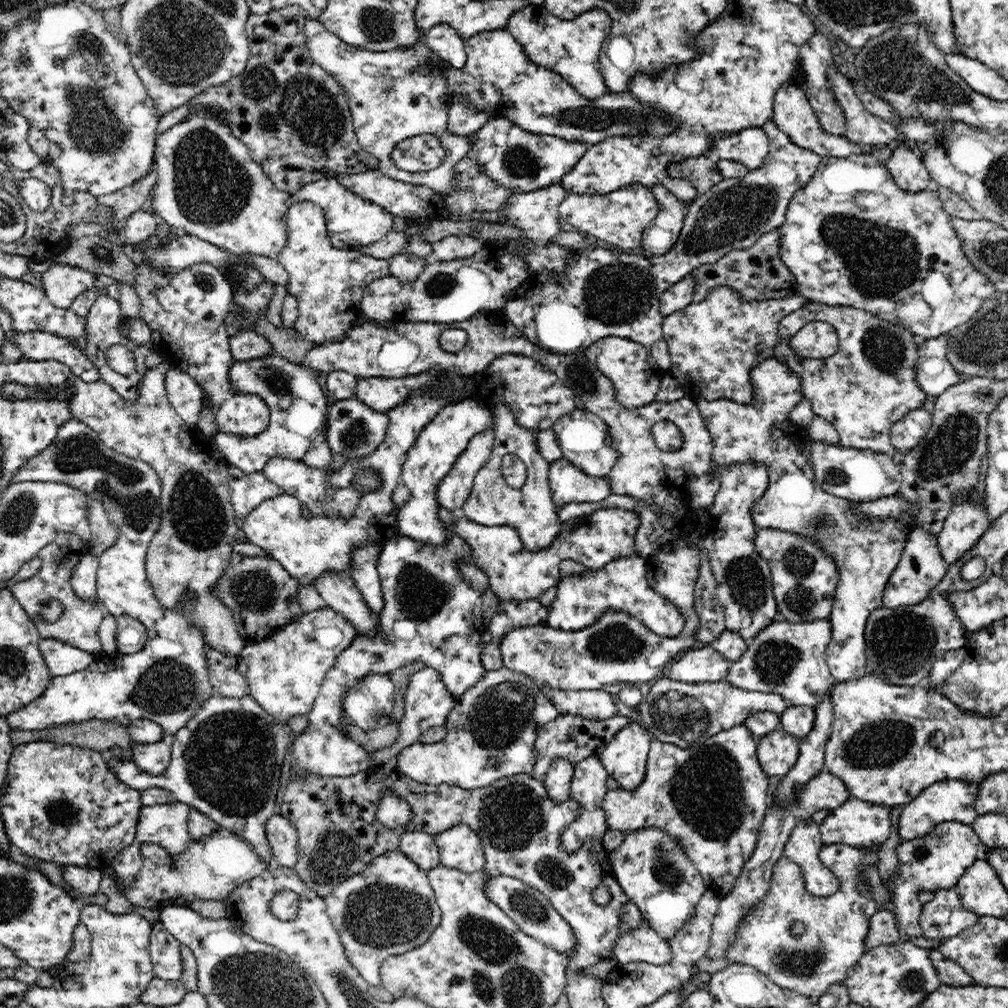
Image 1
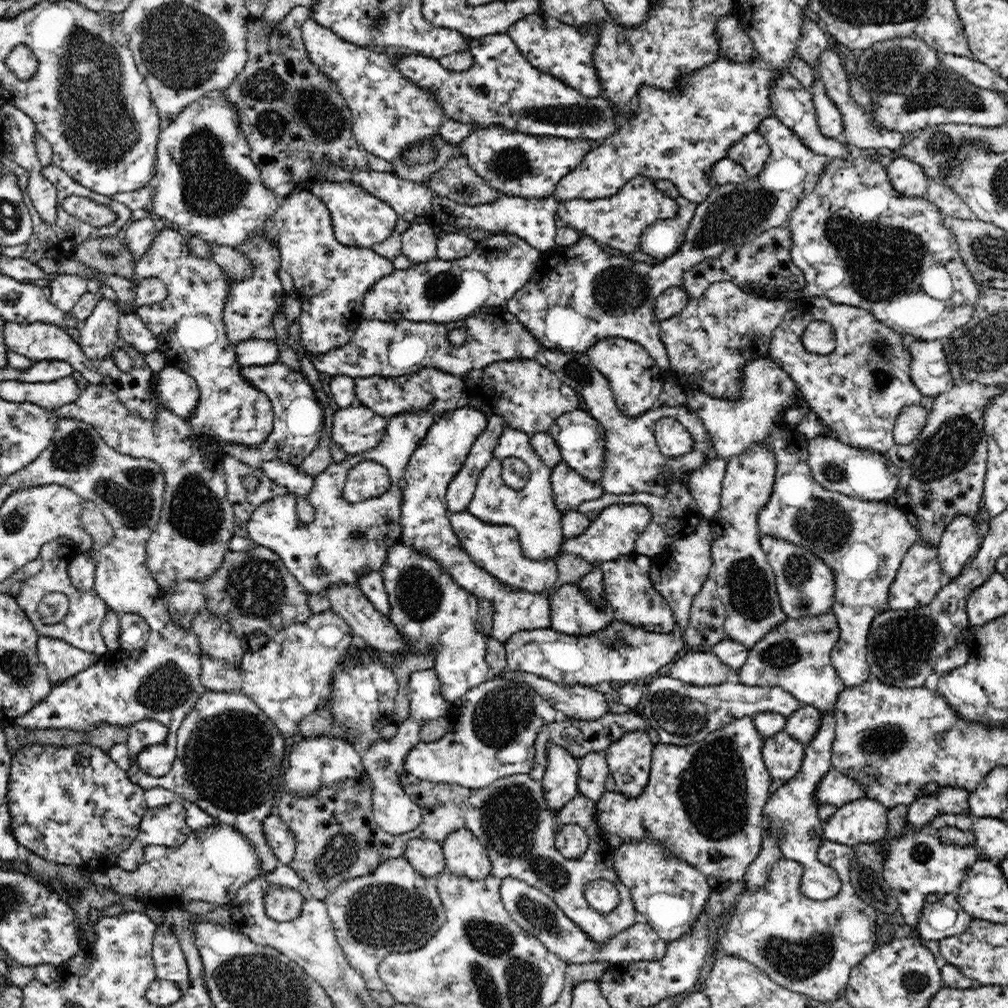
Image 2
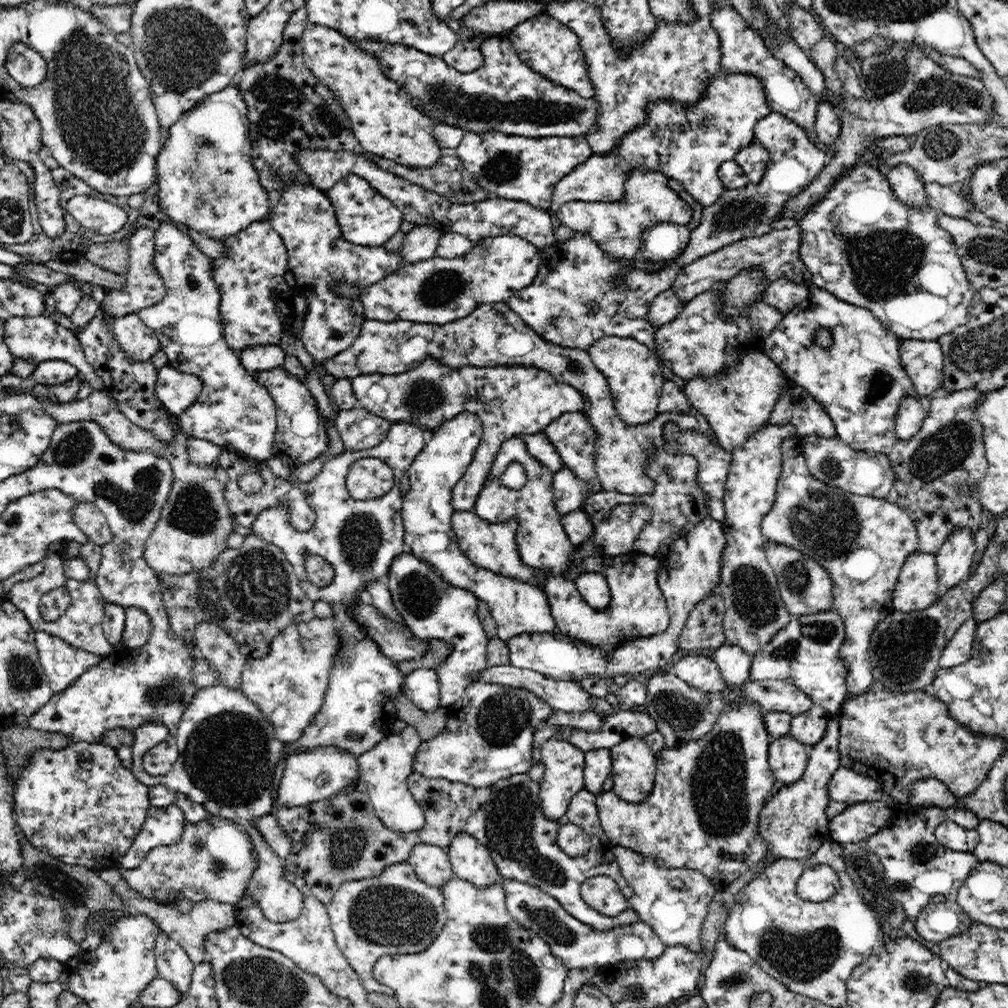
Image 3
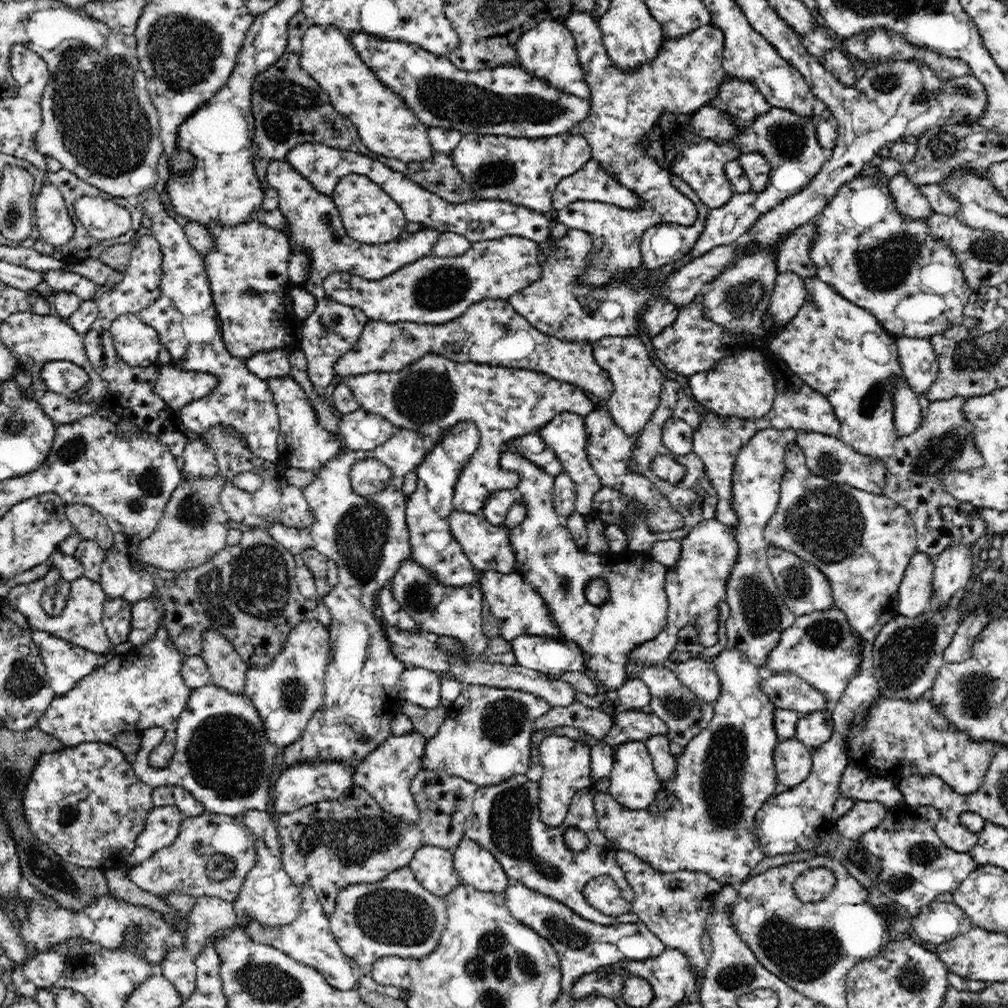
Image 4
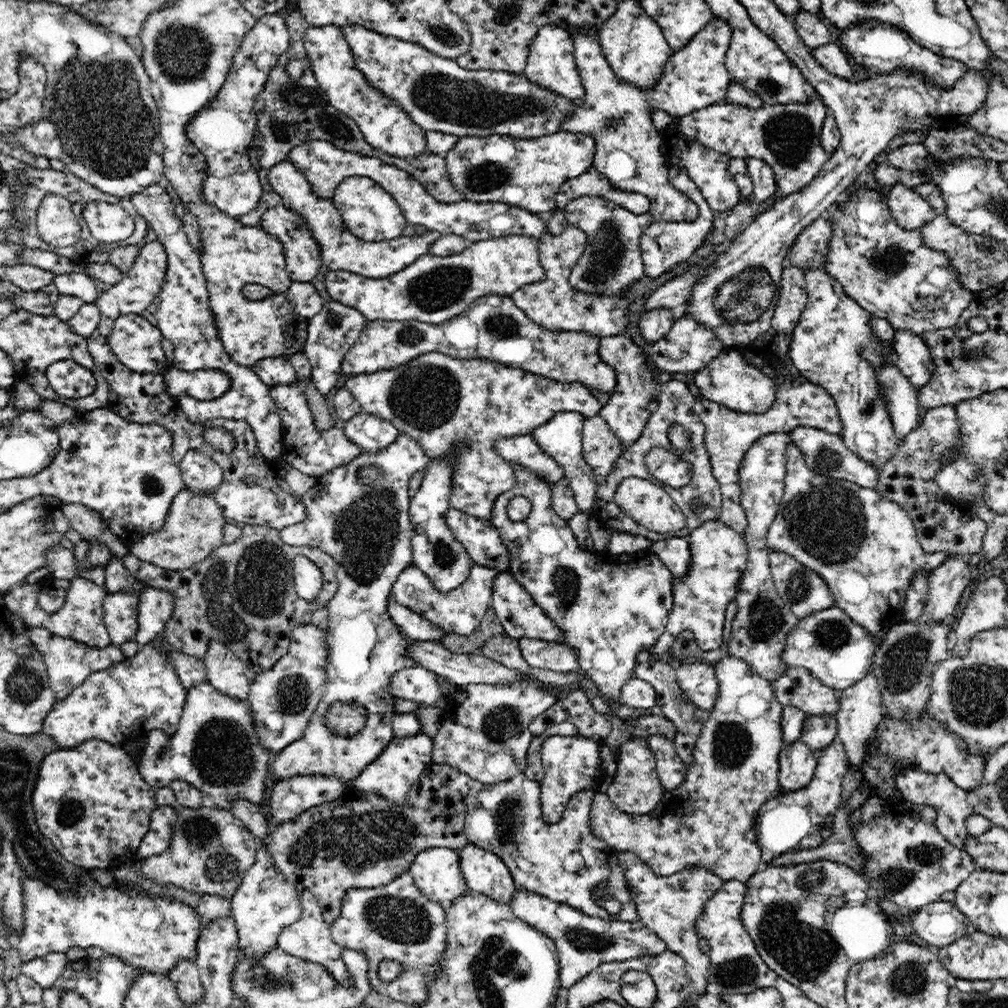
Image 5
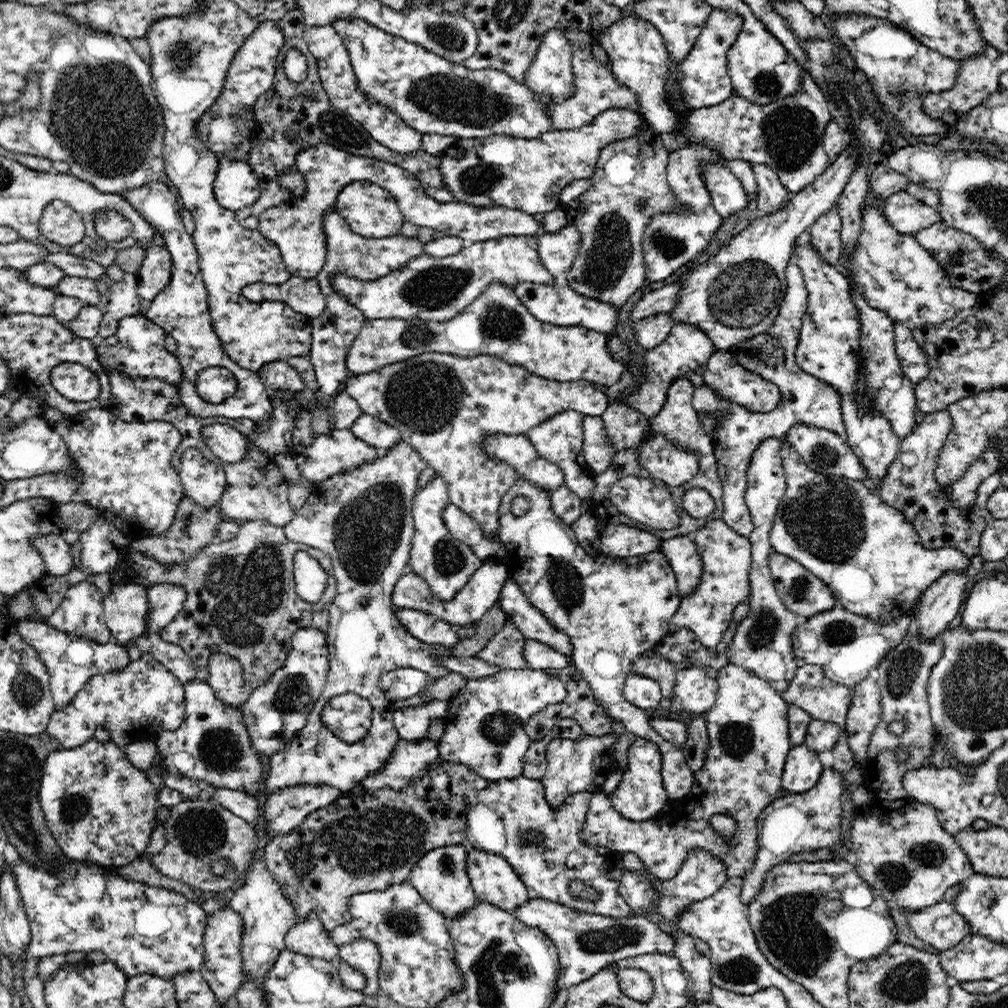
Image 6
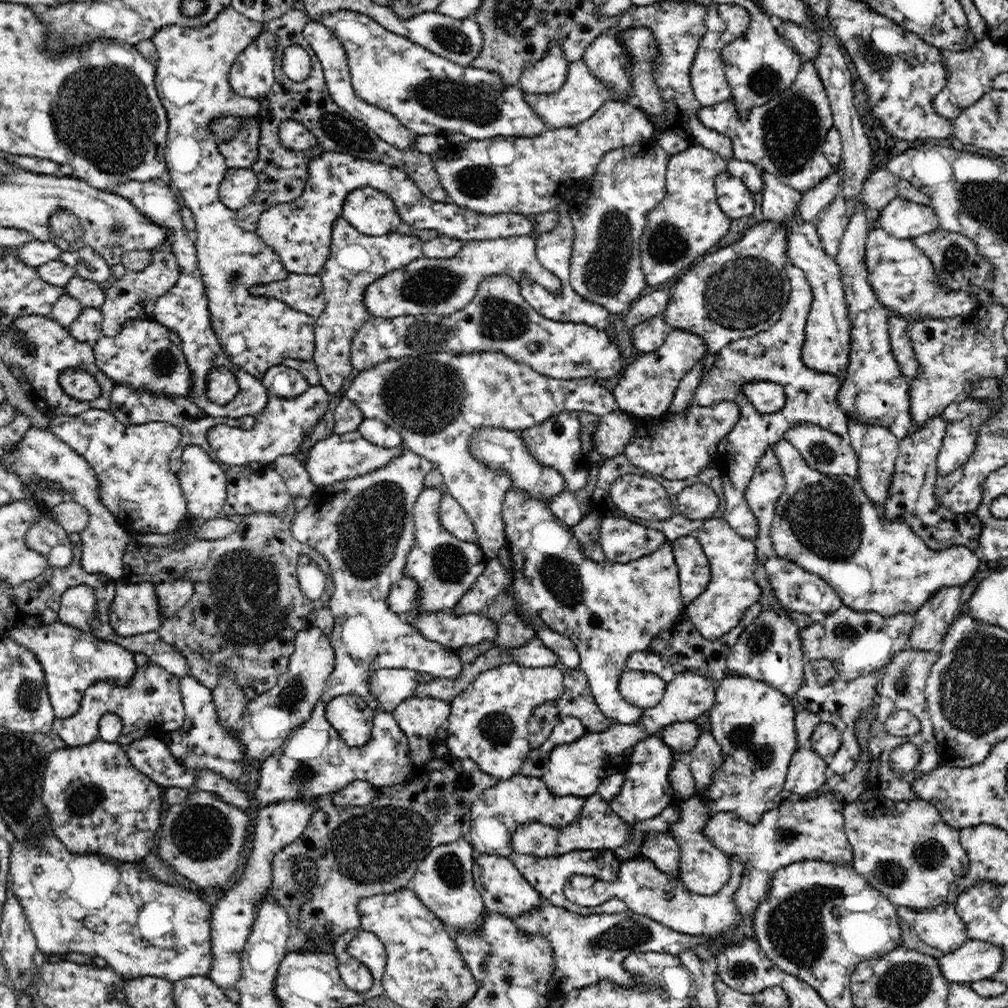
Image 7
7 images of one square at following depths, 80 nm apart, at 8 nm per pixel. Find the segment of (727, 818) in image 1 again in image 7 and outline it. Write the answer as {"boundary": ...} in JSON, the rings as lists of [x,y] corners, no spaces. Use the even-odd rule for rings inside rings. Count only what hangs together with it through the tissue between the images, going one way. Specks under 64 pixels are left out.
{"boundary":[[[726,672],[716,689],[715,703],[710,709],[711,733],[720,745],[723,759],[719,769],[712,773],[708,788],[694,794],[701,797],[711,812],[734,812],[748,824],[756,824],[767,810],[772,810],[779,803],[775,798],[784,790],[788,767],[798,750],[796,711],[791,701],[790,697],[772,685],[737,676],[729,678]],[[596,792],[584,798],[580,812],[568,825],[554,828],[544,824],[543,821],[529,821],[528,824],[520,824],[509,841],[512,849],[520,855],[547,859],[568,854],[570,851],[614,850],[627,846],[632,840],[630,824],[624,822]],[[670,829],[662,834],[650,833],[646,836],[638,855],[650,859],[656,869],[668,877],[674,877],[679,870],[681,849]]]}

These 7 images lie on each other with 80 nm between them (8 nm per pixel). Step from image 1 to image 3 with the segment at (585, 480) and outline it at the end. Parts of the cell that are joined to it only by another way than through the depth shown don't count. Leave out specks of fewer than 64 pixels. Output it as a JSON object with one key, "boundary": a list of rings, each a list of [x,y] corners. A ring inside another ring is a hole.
{"boundary":[[[562,465],[559,471],[553,473],[553,494],[557,511],[565,515],[580,509],[582,503],[594,493],[568,467]]]}

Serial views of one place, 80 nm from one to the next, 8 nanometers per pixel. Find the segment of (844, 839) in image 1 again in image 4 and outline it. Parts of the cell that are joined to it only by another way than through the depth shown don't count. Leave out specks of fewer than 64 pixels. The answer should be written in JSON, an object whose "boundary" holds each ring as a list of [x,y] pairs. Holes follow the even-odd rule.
{"boundary":[[[856,801],[848,812],[837,818],[836,831],[848,840],[860,841],[864,833],[884,820],[888,810],[880,801]]]}

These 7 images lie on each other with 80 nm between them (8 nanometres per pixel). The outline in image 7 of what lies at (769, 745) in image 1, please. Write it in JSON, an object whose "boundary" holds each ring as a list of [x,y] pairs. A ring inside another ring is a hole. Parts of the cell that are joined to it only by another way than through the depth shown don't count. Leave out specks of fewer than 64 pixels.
{"boundary":[[[800,747],[788,767],[784,790],[790,790],[792,794],[799,796],[807,796],[820,790],[830,773],[828,765],[818,753]]]}

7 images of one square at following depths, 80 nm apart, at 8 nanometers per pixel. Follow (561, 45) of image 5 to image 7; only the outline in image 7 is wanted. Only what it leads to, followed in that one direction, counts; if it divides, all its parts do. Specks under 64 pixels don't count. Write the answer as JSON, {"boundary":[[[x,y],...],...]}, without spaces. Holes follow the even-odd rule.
{"boundary":[[[550,46],[544,58],[524,66],[518,85],[528,94],[556,92],[564,84],[569,63],[561,54],[560,47]]]}

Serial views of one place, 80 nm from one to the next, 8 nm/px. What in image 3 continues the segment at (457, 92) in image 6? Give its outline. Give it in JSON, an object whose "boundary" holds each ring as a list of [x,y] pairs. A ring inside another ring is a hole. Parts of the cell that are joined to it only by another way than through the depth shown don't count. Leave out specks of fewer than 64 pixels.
{"boundary":[[[508,38],[486,40],[482,44],[486,63],[472,72],[460,72],[446,64],[442,57],[430,56],[402,43],[369,39],[356,41],[356,44],[377,62],[385,78],[392,79],[416,102],[420,114],[435,123],[442,122],[476,133],[496,131],[535,139],[548,136],[584,137],[596,121],[596,99],[584,98],[532,70],[518,57]]]}

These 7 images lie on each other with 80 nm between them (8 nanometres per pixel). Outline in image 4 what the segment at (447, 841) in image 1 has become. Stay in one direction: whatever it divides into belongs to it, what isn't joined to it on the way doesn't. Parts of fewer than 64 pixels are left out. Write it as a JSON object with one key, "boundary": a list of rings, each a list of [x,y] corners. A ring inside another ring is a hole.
{"boundary":[[[464,837],[459,847],[452,852],[456,873],[461,883],[477,888],[481,892],[504,894],[507,891],[508,876],[490,851],[479,847],[474,840]]]}

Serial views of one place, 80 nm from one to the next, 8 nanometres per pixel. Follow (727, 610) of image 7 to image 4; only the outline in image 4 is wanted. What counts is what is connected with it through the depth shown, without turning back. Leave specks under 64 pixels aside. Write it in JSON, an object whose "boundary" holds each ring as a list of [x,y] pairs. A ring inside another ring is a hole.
{"boundary":[[[711,518],[692,527],[680,541],[679,562],[675,567],[667,567],[665,576],[665,591],[670,598],[666,629],[654,640],[640,644],[630,654],[632,664],[640,667],[648,664],[662,665],[662,662],[666,662],[676,648],[680,630],[688,626],[688,623],[697,628],[698,639],[702,644],[722,643],[717,638],[720,626],[717,608],[719,602],[725,600],[728,576],[737,563],[736,559],[739,559],[739,541],[736,540],[735,529]]]}

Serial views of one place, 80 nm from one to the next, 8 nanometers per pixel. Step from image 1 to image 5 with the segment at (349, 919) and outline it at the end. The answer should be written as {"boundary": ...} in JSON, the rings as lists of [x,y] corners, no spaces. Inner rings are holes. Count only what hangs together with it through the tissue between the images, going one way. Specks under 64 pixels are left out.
{"boundary":[[[404,872],[398,879],[392,879],[383,887],[353,889],[348,891],[343,900],[343,911],[338,919],[331,924],[330,930],[334,942],[343,949],[361,950],[372,969],[369,980],[373,990],[392,997],[394,1000],[409,1005],[420,1006],[420,1003],[430,1000],[430,984],[441,978],[443,972],[444,954],[447,950],[447,920],[445,909],[440,904],[434,904],[416,886],[412,874]],[[385,962],[398,963],[400,974],[392,981],[380,978],[379,968]]]}

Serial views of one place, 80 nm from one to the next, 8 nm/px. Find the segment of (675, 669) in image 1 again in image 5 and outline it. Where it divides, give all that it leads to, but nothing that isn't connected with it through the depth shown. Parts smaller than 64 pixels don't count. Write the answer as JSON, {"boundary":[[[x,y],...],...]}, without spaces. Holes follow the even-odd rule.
{"boundary":[[[686,663],[677,670],[681,696],[693,706],[711,710],[715,705],[719,684],[715,667],[706,663]]]}

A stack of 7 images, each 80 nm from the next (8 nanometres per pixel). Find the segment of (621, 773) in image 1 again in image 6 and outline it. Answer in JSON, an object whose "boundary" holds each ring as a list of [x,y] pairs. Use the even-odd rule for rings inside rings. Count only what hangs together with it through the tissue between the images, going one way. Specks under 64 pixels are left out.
{"boundary":[[[634,738],[628,748],[628,762],[625,769],[621,770],[622,782],[617,790],[610,796],[612,806],[620,814],[632,821],[643,825],[648,820],[654,819],[670,802],[666,787],[661,777],[662,757],[659,748],[646,738]]]}

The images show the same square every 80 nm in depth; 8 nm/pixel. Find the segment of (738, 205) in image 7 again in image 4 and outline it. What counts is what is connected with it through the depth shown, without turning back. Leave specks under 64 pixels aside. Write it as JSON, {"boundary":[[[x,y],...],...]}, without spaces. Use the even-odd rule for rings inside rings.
{"boundary":[[[660,113],[651,130],[651,143],[647,144],[648,157],[658,161],[662,168],[683,177],[706,206],[711,209],[723,207],[735,193],[731,180],[727,179],[724,165],[738,158],[741,153],[730,142],[714,143],[710,139],[692,133],[688,129],[688,120],[690,120],[690,115],[687,114]]]}

